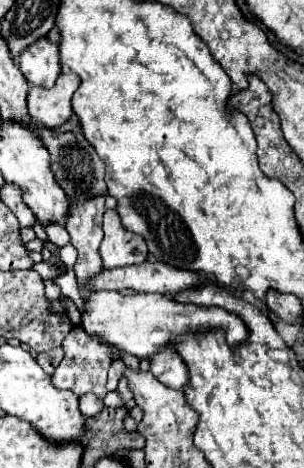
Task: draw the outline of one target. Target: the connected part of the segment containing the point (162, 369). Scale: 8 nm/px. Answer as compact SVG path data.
M157 353L151 357L151 373L167 387L185 391L189 385L189 369L177 353Z

